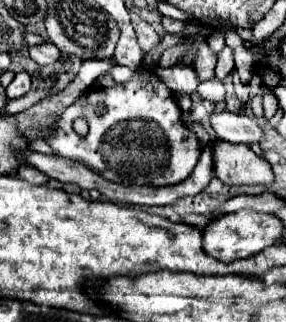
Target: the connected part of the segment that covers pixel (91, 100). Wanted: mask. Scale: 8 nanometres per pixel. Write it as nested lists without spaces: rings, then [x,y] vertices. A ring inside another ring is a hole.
[[[135,70],[127,82],[81,94],[57,116],[55,130],[45,142],[53,148],[53,154],[85,164],[105,180],[117,184],[129,182],[133,186],[179,184],[193,172],[201,154],[195,134],[181,122],[181,108],[175,94],[149,70]],[[101,100],[107,104],[105,116],[95,114],[95,106]],[[79,116],[89,122],[87,136],[79,136],[71,126]]]

